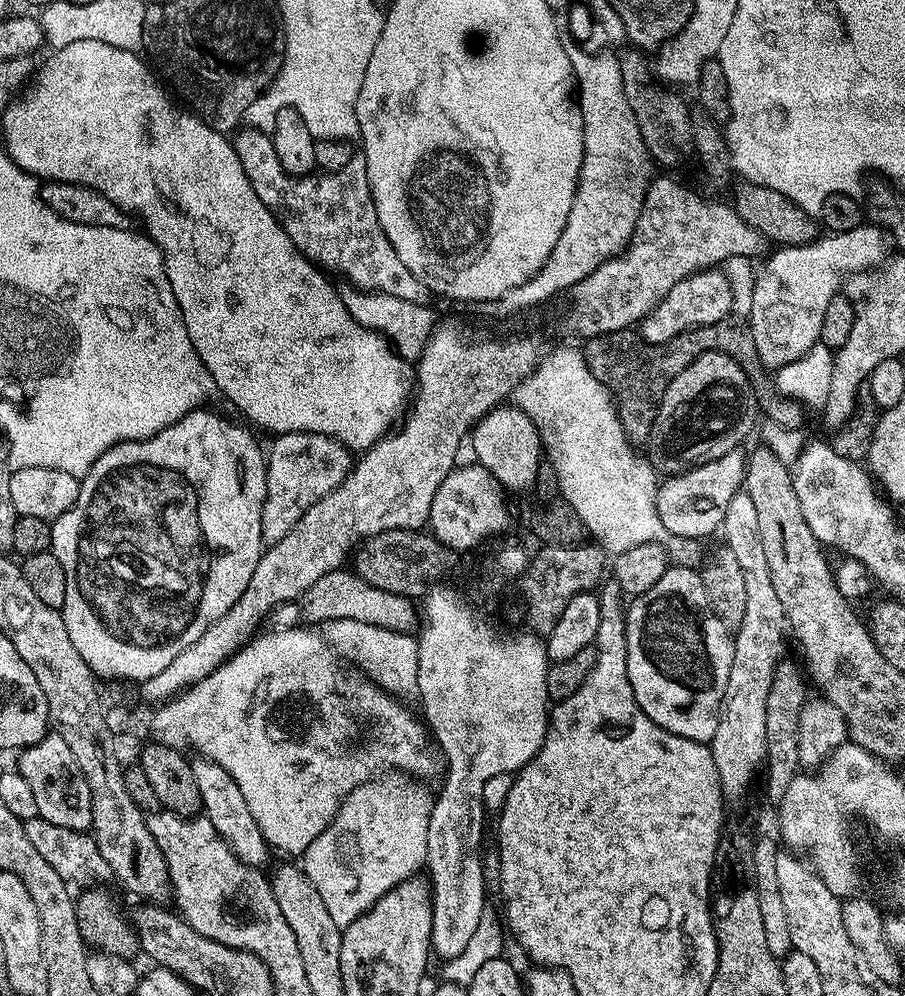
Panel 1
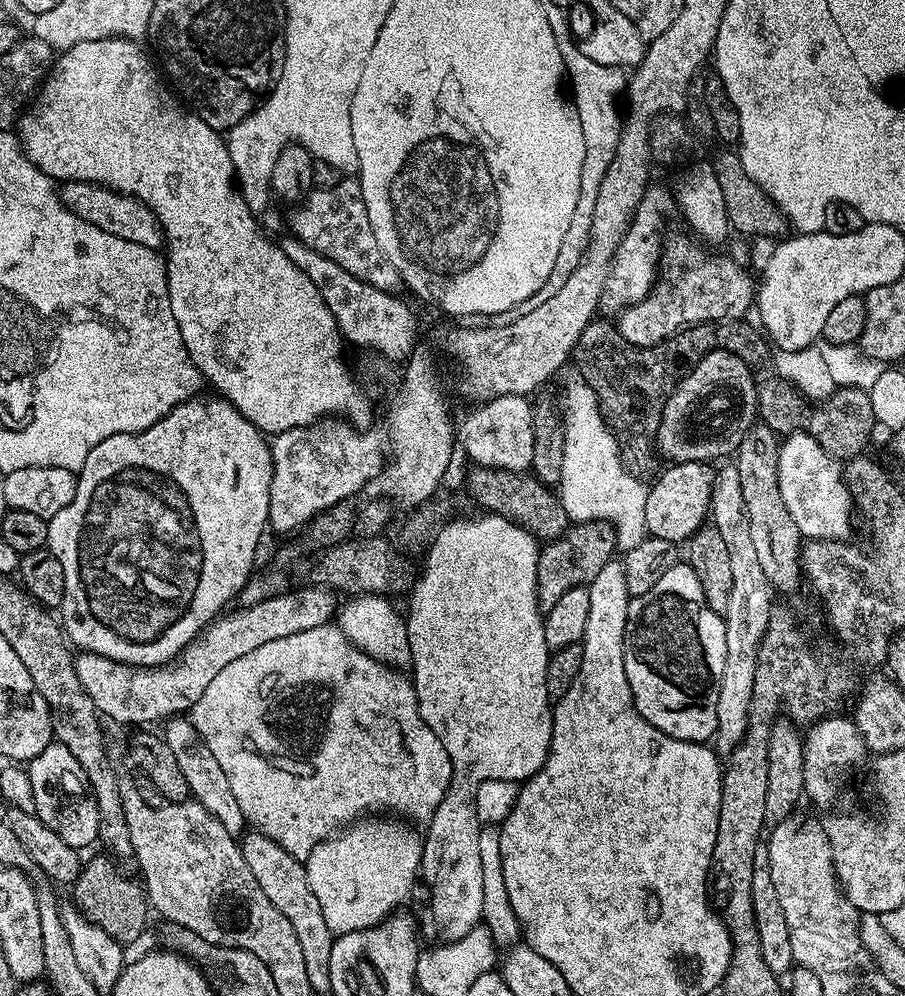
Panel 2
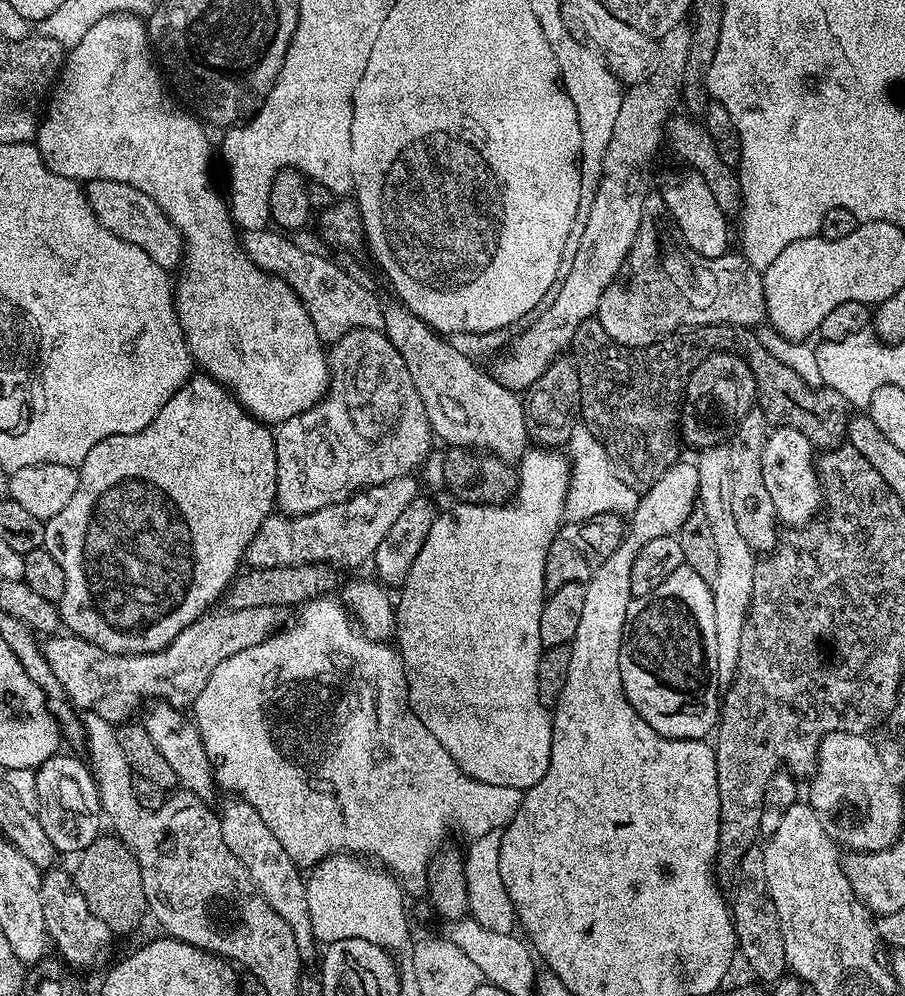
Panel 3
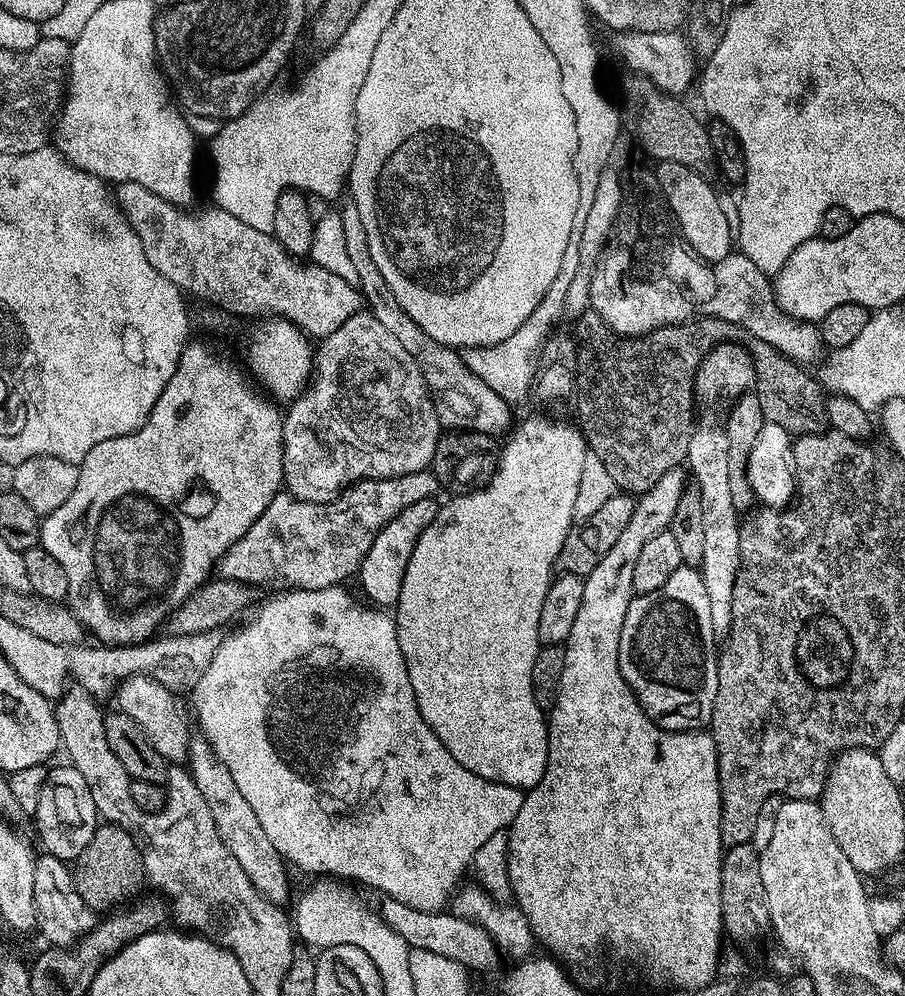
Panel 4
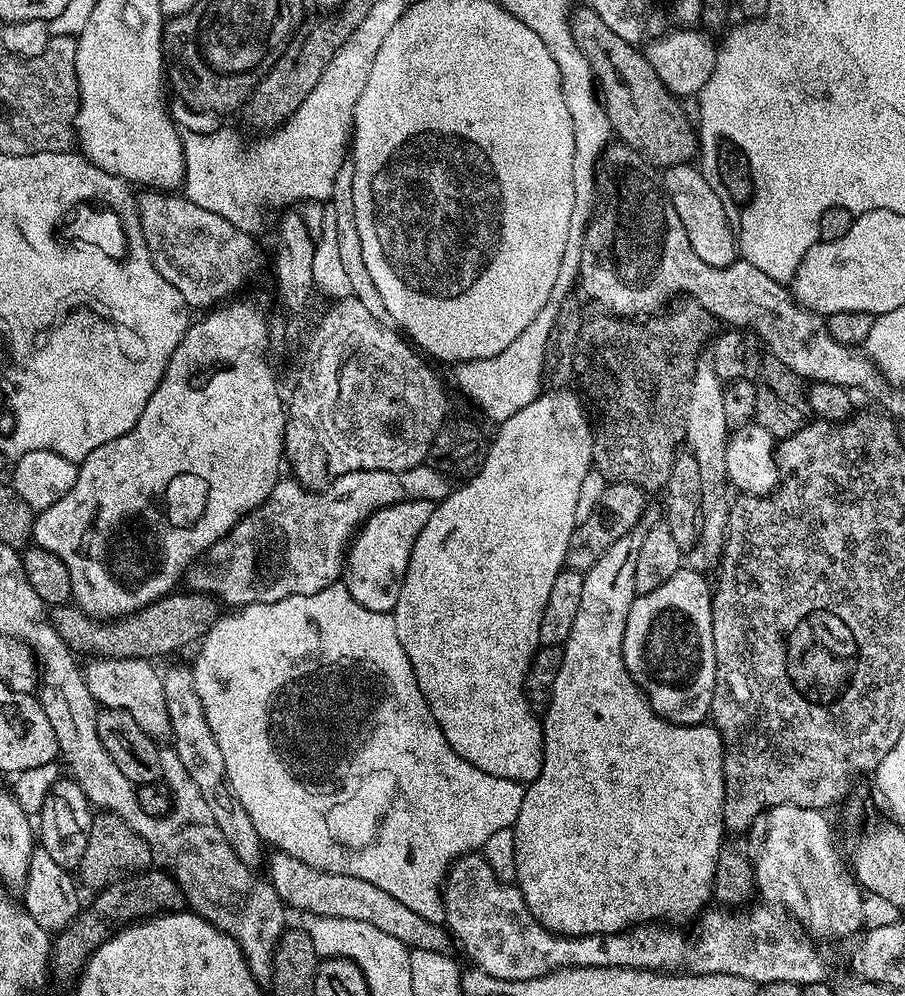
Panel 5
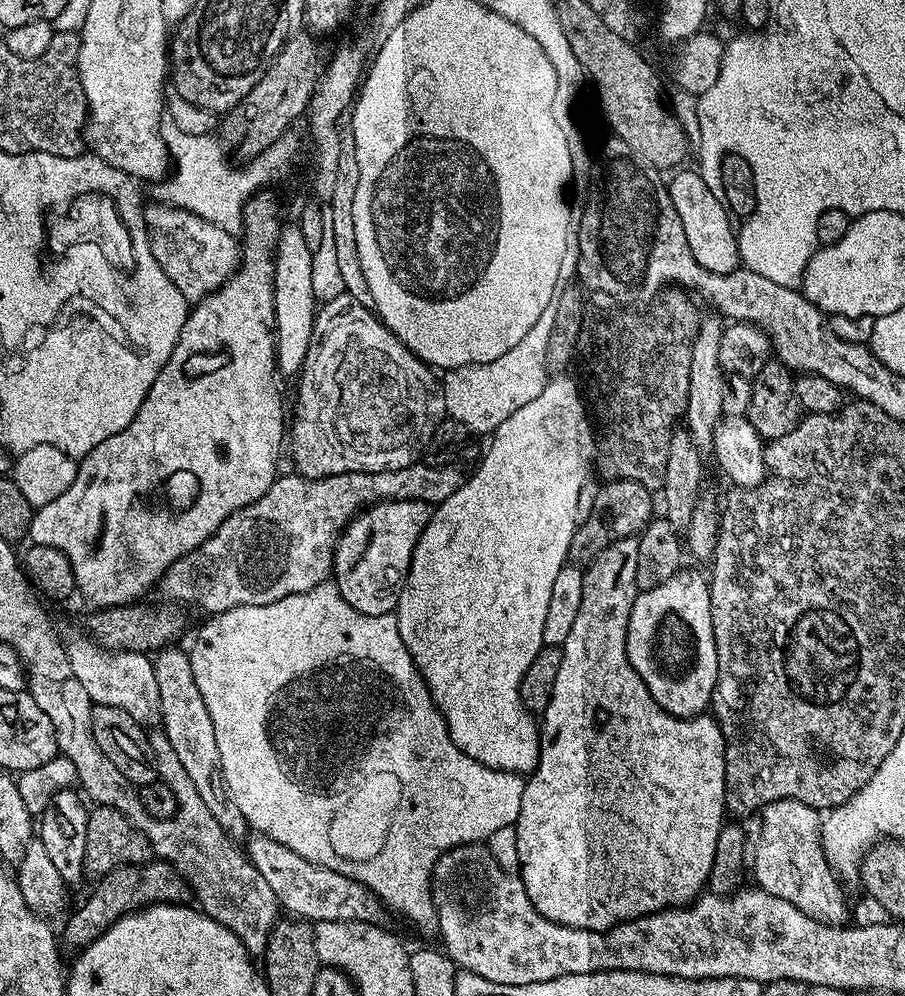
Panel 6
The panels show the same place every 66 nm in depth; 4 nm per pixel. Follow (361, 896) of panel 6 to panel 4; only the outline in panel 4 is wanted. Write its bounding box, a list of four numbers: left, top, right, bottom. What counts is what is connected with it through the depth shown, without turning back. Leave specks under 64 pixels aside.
[378,899,498,970]

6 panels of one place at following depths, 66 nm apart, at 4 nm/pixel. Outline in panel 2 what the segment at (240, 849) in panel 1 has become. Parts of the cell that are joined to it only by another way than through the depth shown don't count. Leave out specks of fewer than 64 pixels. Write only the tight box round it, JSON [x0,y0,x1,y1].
[162,718,246,834]

